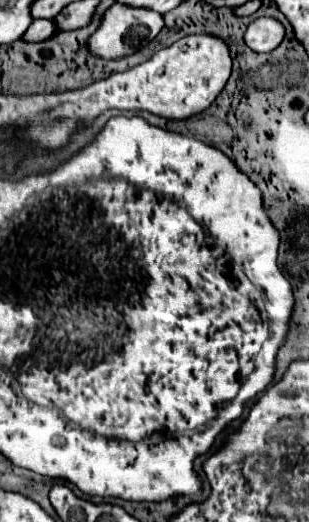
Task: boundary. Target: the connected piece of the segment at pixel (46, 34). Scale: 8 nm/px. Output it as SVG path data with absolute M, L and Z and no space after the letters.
M39 18L39 20L33 20L29 30L23 34L23 40L27 40L27 42L43 42L43 40L51 38L55 32L57 30L55 30L53 18Z

